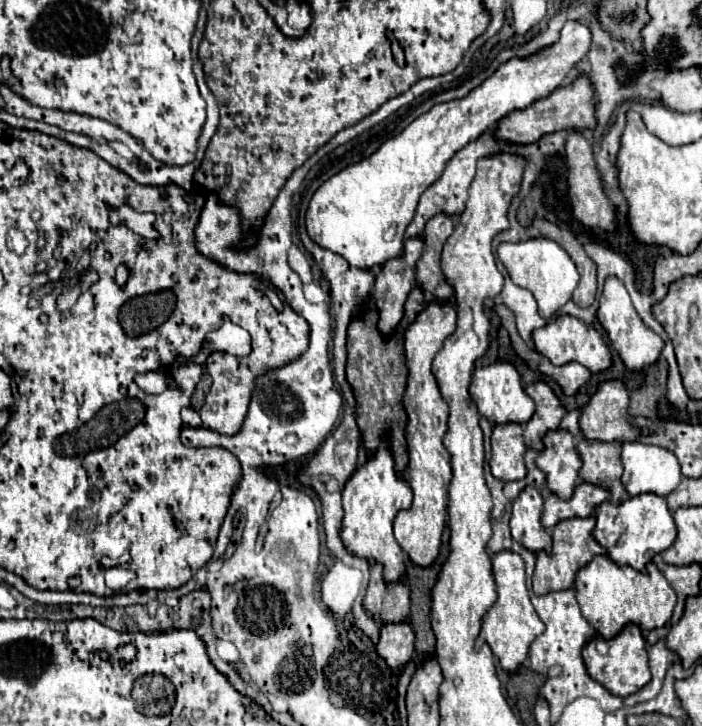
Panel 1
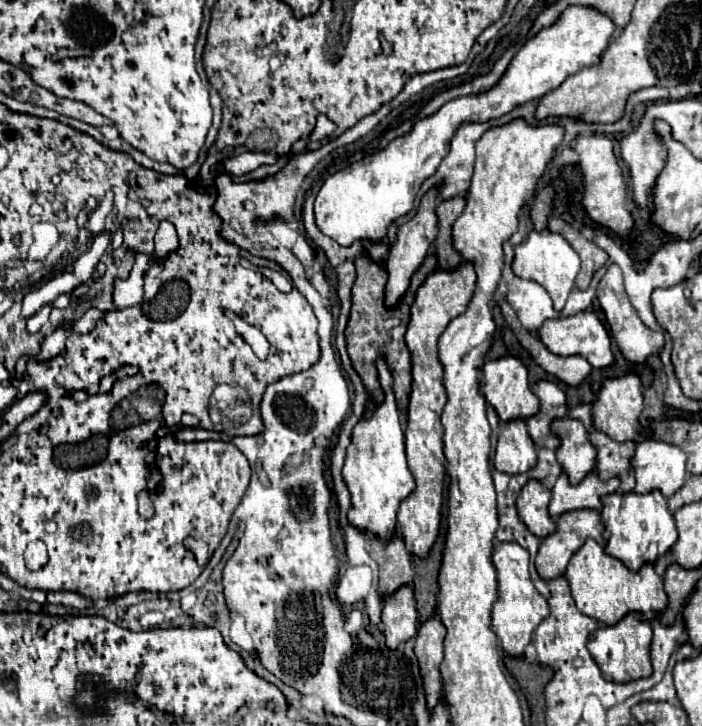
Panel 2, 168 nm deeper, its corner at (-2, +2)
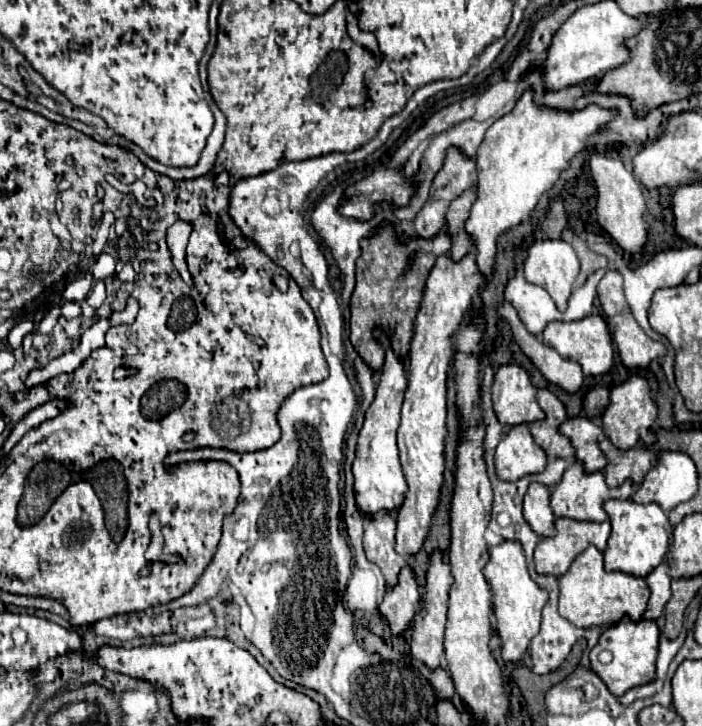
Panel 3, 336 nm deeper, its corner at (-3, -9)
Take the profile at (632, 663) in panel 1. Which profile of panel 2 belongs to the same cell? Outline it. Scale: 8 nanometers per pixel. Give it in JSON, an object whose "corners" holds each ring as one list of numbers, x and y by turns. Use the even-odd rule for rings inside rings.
{"corners":[[630,612,614,626,604,626,596,630,588,642,588,650,596,660,604,680,610,682,634,682,640,678,648,678,652,674,650,666,650,642,652,642,652,626,650,622,642,620,638,612]]}

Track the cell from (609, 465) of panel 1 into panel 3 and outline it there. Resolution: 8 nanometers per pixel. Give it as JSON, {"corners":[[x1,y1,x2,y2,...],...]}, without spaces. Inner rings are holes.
{"corners":[[607,437,601,441,601,451,609,459,607,467,603,469,609,487,619,487,629,477,632,477,634,484,641,483,658,458,656,454,643,447,621,451]]}

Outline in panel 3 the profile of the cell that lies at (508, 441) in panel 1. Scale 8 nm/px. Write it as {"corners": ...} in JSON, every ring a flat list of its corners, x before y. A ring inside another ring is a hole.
{"corners":[[525,423,511,427,495,449,495,471,503,481,517,481,545,469,547,455,533,441]]}

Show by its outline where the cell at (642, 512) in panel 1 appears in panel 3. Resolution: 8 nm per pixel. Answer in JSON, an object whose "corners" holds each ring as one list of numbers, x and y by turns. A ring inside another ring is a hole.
{"corners":[[609,499,603,507,611,521,611,537,605,549,605,569,645,577,665,559,665,553,669,551,673,527,669,525,665,511,657,503,639,505,631,499,627,501]]}

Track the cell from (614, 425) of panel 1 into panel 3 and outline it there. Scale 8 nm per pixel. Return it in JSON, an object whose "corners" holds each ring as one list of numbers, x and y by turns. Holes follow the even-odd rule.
{"corners":[[633,375,625,383,611,389,609,407,603,413,603,431,615,447,631,449,639,443,639,432,645,430,645,428,641,429,641,419,643,419,643,425,649,429,655,423,655,417,657,417,657,405,649,395,647,379,641,375],[641,407,643,407,643,417,641,417]]}

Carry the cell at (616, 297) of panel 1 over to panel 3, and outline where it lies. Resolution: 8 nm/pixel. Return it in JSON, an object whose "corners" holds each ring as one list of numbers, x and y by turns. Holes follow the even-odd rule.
{"corners":[[607,271,605,277,597,285,597,293,599,293,601,307,603,307,607,319,613,327,613,339,615,339,621,361,623,361,625,367,647,367,653,359,663,357,667,353,667,347,663,343,653,341,651,337,647,337,645,331,639,327,639,323,633,319,633,315,629,311,629,305,625,301,625,295,623,295,623,277,621,277,619,271]]}

